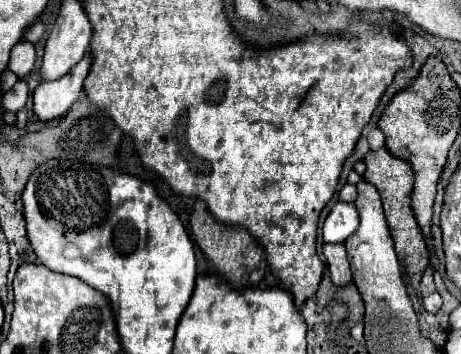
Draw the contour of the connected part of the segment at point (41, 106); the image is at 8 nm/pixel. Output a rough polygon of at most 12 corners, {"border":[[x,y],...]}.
{"border":[[90,56],[34,90],[34,116],[50,122],[80,96]]}

